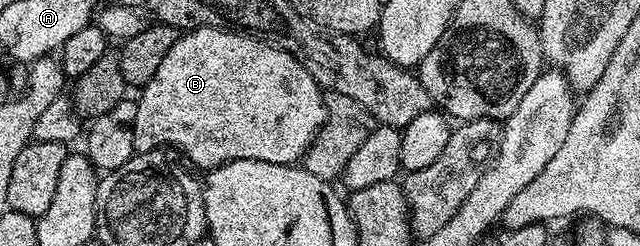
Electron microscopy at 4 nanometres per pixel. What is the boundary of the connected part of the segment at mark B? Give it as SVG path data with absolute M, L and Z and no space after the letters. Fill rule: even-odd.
M193 28L177 35L174 46L170 46L166 58L162 58L154 78L150 78L150 82L145 84L139 93L136 100L136 117L134 118L134 146L137 153L153 152L156 148L164 148L165 146L180 154L185 152L198 167L204 168L203 170L211 170L235 160L296 164L303 161L305 152L311 148L312 143L316 140L316 135L327 123L328 105L325 93L318 81L289 52L283 52L281 48L277 48L275 44L269 44L265 39L245 34L239 30Z

